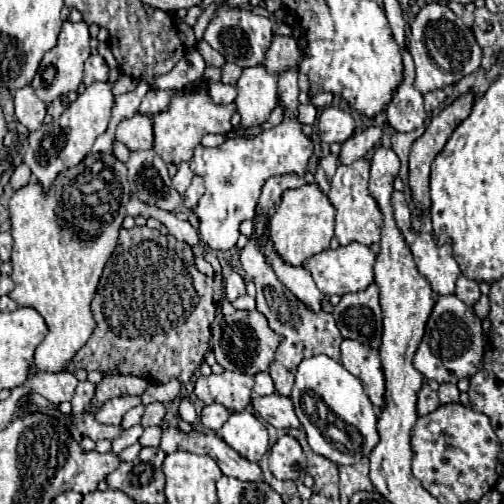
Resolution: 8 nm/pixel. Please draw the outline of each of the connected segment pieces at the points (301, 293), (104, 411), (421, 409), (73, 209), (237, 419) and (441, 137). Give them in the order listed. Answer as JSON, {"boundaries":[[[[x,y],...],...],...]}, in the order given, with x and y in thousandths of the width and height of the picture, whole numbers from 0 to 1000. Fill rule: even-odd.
{"boundaries":[[[[530,480],[522,492],[526,508],[534,512],[546,544],[554,548],[554,556],[601,599],[609,603],[617,615],[633,619],[637,615],[637,591],[641,583],[629,575],[617,544],[609,532],[581,532],[581,528],[565,528],[565,520],[558,520],[558,512],[550,512],[542,484]]],[[[264,786],[264,790],[224,790],[216,794],[192,821],[188,821],[188,833],[200,837],[200,841],[220,841],[220,845],[236,845],[240,841],[240,829],[244,821],[280,802],[280,790],[276,786]]],[[[839,762],[831,782],[827,782],[827,821],[831,825],[843,825],[859,813],[871,810],[871,790],[867,790],[867,778],[851,770],[851,762]]],[[[177,306],[157,329],[121,345],[121,353],[105,361],[97,385],[85,385],[81,369],[73,365],[54,365],[50,373],[34,377],[18,397],[26,468],[22,556],[30,563],[30,571],[18,579],[18,591],[30,595],[34,607],[69,611],[93,643],[93,663],[69,694],[58,742],[129,738],[137,718],[149,710],[153,694],[169,687],[181,659],[188,655],[192,643],[177,603],[192,575],[204,528],[228,496],[232,464],[248,433],[248,401],[256,397],[256,389],[260,377],[252,361],[248,325],[236,321],[224,306]]],[[[498,817],[458,821],[454,833],[431,857],[478,909],[494,917],[514,917],[534,893],[530,849]]],[[[938,179],[915,187],[895,210],[887,210],[879,222],[871,222],[867,230],[859,230],[859,238],[855,238],[855,246],[847,250],[843,266],[819,282],[819,294],[815,294],[815,306],[812,306],[812,369],[815,369],[819,393],[827,397],[831,413],[839,417],[839,429],[851,425],[851,409],[855,409],[855,397],[851,397],[851,349],[855,349],[855,325],[859,325],[863,310],[879,298],[887,274],[891,274],[891,270],[899,266],[899,258],[911,250],[911,242],[919,242],[919,238],[935,226],[938,202],[942,202],[942,187],[938,187]]]]}

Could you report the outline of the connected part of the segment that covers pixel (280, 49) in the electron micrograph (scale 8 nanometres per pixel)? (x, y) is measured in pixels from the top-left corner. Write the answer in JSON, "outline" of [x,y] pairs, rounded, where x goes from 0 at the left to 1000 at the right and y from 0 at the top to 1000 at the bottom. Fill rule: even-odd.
{"outline":[[[542,67],[538,91],[526,103],[526,131],[534,131],[534,139],[542,139],[542,147],[554,147],[558,139],[565,139],[565,131],[585,131],[593,123],[593,115],[597,115],[597,107],[593,107],[585,75]]]}

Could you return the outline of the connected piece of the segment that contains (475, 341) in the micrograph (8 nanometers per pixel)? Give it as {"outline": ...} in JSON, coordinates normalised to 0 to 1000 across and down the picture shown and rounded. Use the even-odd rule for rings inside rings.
{"outline":[[[903,583],[895,587],[871,587],[863,599],[863,611],[851,627],[843,671],[835,675],[819,726],[843,746],[859,750],[871,762],[879,758],[911,758],[915,750],[938,746],[954,722],[958,722],[958,698],[962,698],[962,675],[954,655],[954,635],[942,627],[938,611],[915,599]]]}

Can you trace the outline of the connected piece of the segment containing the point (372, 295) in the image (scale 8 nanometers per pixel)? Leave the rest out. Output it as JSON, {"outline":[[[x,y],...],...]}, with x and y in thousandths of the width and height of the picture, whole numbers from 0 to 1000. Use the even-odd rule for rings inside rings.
{"outline":[[[736,563],[724,579],[685,583],[665,607],[665,639],[681,671],[696,671],[736,690],[756,687],[756,607],[752,607],[752,571]]]}

